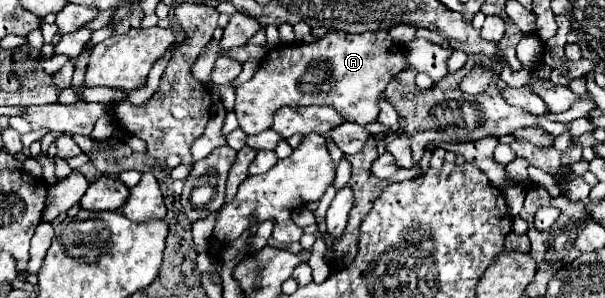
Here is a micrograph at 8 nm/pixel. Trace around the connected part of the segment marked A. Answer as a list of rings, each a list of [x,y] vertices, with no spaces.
[[[330,31],[314,43],[280,45],[266,55],[264,63],[248,83],[236,87],[236,117],[246,135],[270,129],[276,111],[282,107],[330,105],[348,121],[374,123],[380,113],[380,95],[408,65],[404,47],[396,45],[388,31],[360,35]]]

